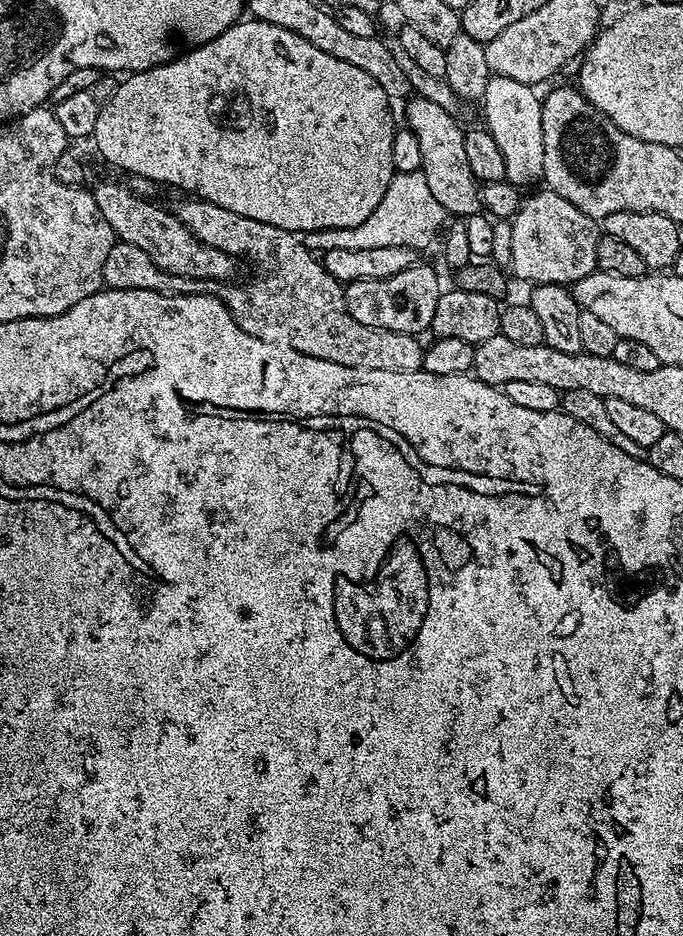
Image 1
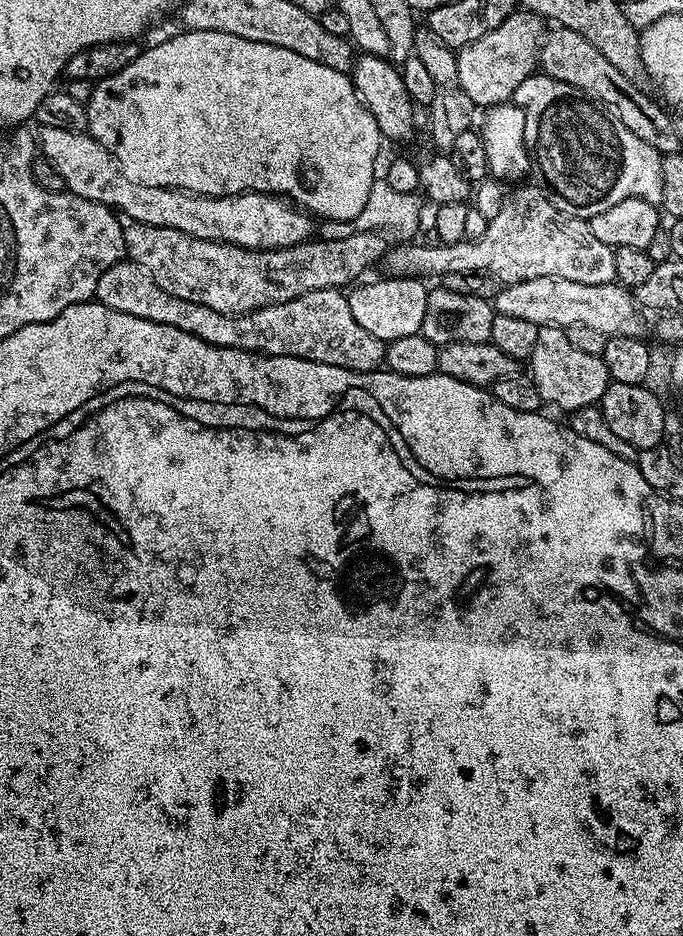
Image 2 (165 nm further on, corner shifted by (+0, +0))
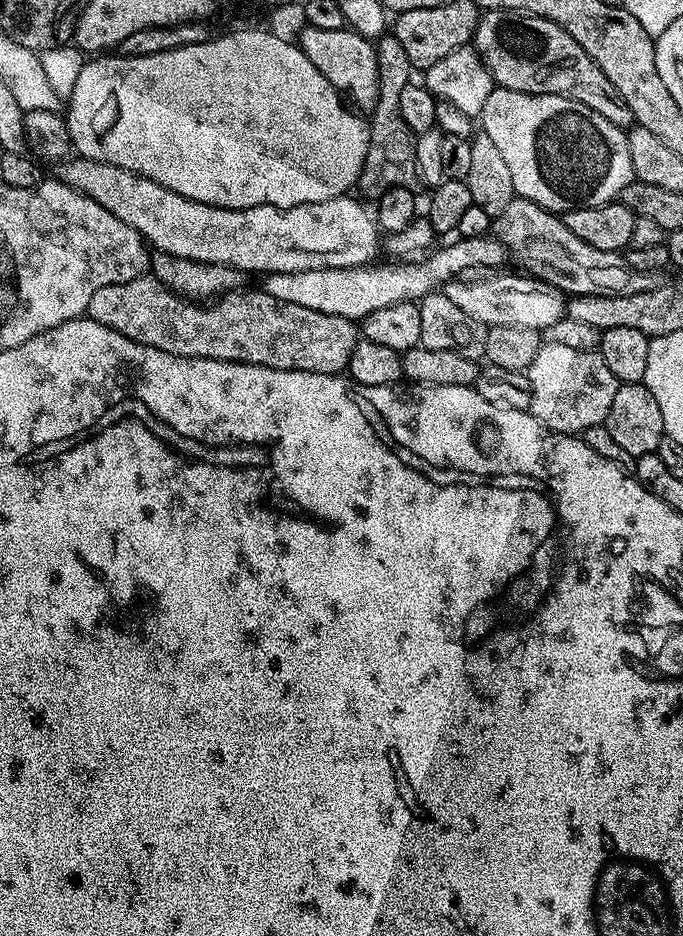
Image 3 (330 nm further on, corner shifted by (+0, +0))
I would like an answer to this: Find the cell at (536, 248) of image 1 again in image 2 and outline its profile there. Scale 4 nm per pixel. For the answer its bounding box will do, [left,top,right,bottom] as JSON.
[382,186,616,285]

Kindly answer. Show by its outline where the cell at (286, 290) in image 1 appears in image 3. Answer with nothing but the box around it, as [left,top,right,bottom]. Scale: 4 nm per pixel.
[87,274,358,374]

